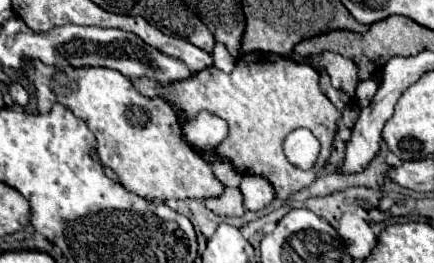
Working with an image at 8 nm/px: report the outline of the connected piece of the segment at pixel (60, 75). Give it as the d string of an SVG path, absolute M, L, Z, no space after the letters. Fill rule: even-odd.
M35 60L29 64L29 78L35 84L37 108L41 114L51 110L51 104L67 106L77 118L81 118L97 138L97 154L103 166L117 174L119 184L147 200L171 200L171 198L217 198L223 194L225 186L215 178L211 166L199 158L181 138L179 124L175 120L173 108L165 100L147 100L141 96L133 84L111 68L53 68L39 64Z

